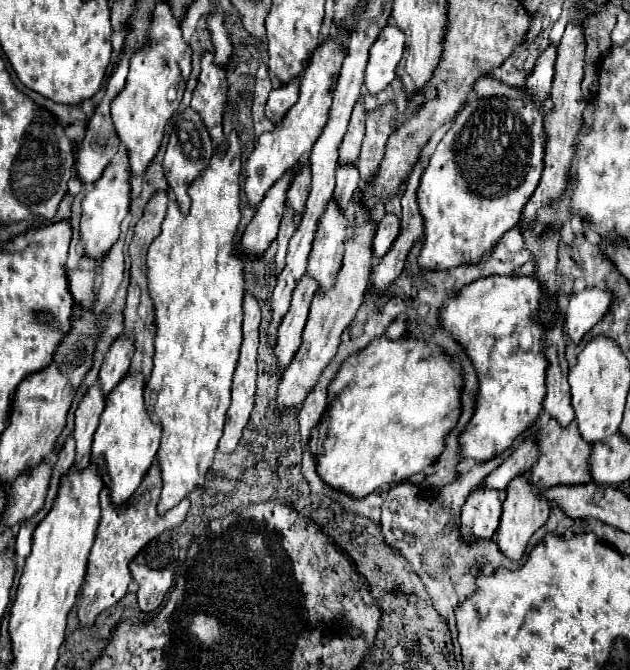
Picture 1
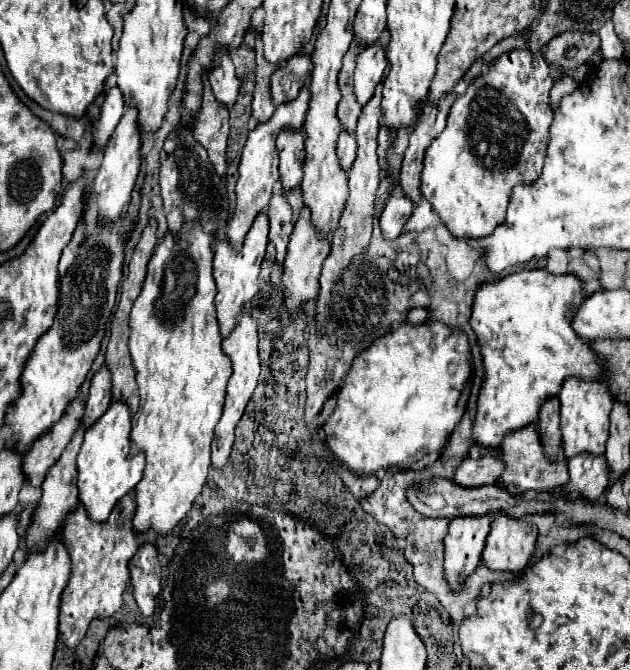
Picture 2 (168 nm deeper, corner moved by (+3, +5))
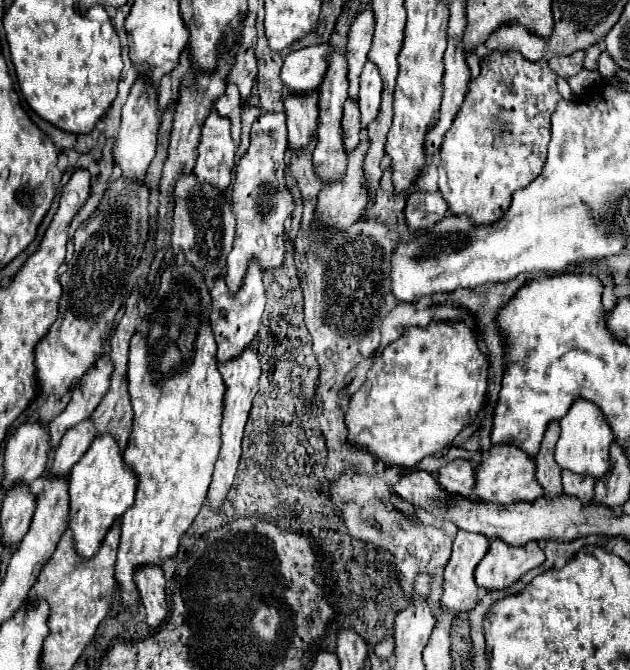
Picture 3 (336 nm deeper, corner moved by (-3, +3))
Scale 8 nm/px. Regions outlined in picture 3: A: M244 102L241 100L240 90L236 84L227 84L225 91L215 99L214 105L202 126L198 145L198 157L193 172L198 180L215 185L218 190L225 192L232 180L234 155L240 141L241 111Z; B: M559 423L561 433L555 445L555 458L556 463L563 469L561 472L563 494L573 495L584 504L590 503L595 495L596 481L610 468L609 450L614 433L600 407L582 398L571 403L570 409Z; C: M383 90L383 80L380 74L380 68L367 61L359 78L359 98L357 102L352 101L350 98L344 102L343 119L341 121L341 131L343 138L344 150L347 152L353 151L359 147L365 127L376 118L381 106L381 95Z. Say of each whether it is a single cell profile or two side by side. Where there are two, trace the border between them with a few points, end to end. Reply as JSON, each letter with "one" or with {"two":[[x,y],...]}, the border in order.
{"A":{"two":[[213,105],[220,114],[228,119],[230,135],[236,144]]},"B":{"two":[[563,470],[565,468],[580,474],[589,474],[597,479]]},"C":{"two":[[357,102],[360,114],[360,131],[362,133]]}}

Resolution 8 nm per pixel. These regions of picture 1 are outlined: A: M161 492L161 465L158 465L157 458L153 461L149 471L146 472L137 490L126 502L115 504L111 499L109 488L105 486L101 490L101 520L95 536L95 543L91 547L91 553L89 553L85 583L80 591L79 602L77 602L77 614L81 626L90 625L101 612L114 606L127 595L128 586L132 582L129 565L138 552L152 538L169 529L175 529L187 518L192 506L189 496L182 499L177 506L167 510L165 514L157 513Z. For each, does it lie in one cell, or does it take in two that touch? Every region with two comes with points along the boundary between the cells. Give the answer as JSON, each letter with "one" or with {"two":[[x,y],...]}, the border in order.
{"A":"one"}

